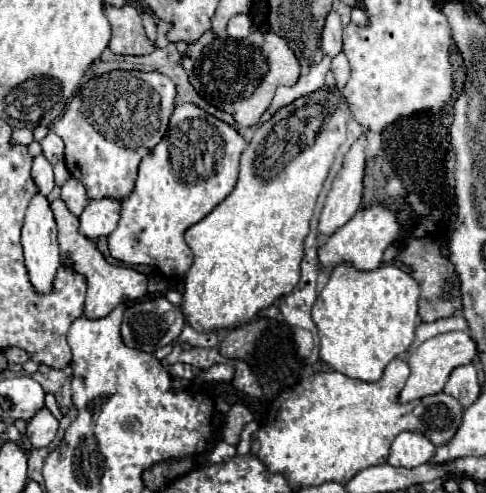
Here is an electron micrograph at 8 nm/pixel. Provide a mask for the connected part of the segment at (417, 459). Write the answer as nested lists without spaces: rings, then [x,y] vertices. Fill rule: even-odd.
[[[402,432],[396,436],[390,448],[388,464],[402,466],[402,468],[416,468],[420,464],[430,462],[434,456],[436,446],[422,434],[422,432]]]

